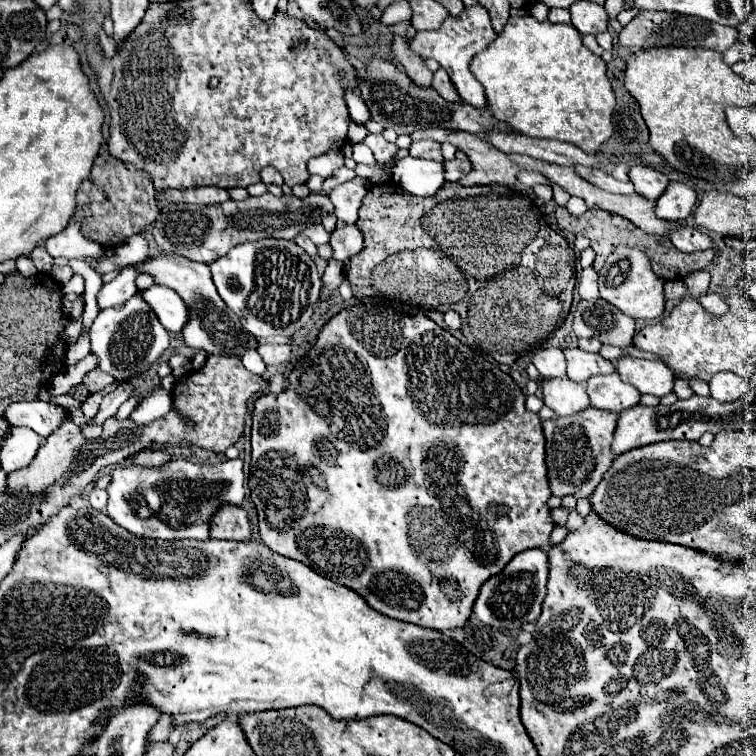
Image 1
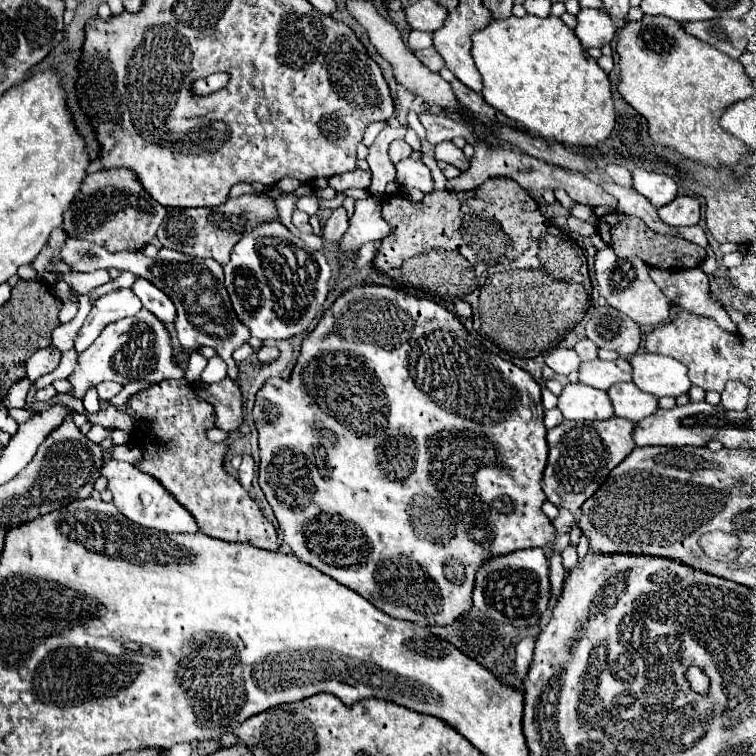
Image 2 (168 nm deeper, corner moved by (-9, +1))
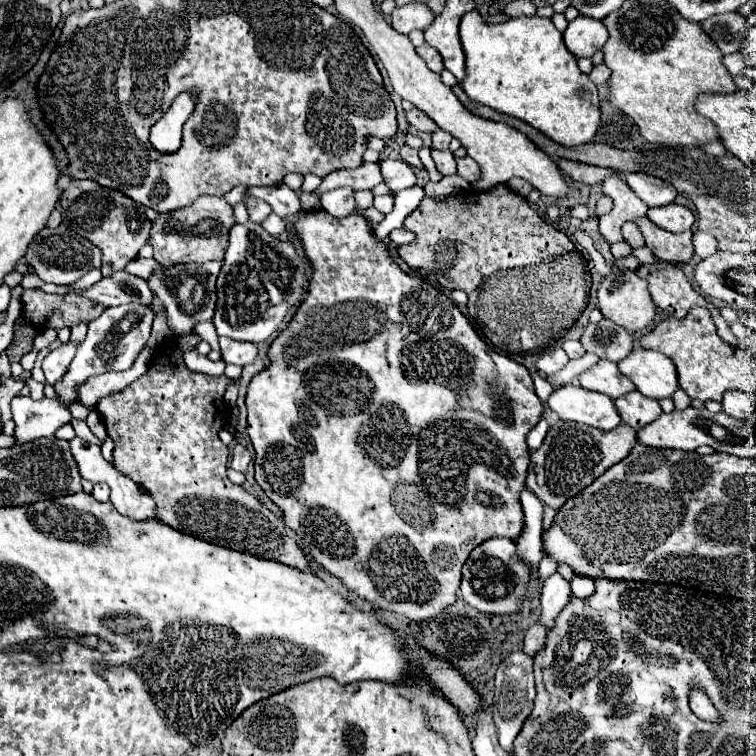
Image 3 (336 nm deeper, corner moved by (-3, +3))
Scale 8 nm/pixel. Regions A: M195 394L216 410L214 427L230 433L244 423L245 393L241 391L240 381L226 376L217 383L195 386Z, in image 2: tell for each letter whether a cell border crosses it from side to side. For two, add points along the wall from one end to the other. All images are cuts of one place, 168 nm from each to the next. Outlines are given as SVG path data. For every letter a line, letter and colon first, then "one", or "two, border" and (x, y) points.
A: one

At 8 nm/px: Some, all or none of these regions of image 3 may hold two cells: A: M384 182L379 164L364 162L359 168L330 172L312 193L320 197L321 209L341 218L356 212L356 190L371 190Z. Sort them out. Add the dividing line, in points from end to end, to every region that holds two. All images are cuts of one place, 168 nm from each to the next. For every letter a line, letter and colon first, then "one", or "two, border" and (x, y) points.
A: two, border (355, 190), (352, 187), (339, 186), (328, 190), (320, 197)

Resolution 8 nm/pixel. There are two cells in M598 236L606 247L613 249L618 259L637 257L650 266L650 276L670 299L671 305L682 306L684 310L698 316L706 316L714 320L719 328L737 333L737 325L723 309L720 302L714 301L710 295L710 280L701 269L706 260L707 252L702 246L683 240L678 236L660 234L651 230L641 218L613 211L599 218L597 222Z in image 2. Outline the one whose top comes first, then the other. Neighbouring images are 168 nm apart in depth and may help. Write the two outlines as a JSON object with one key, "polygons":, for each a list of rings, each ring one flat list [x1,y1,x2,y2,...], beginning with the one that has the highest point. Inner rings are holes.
{"polygons":[[[613,211,601,216,596,229,596,234,605,242,606,247,613,249,618,259,637,257,650,267,671,272,698,268,706,260,707,252,702,246,683,240,678,236,654,232,641,218,623,214,623,212]],[[650,267,650,276,670,299,671,305,677,304,688,312,709,317,729,333,738,332,737,325,720,302,711,297,710,280,701,267,676,272]]]}

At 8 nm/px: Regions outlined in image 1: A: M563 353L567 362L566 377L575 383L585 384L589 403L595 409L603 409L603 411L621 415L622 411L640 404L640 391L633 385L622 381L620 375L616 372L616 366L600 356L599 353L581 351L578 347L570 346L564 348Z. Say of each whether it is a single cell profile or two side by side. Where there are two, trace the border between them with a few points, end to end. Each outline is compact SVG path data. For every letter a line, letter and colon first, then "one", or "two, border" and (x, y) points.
A: two, border (615, 372), (595, 374), (585, 383)

